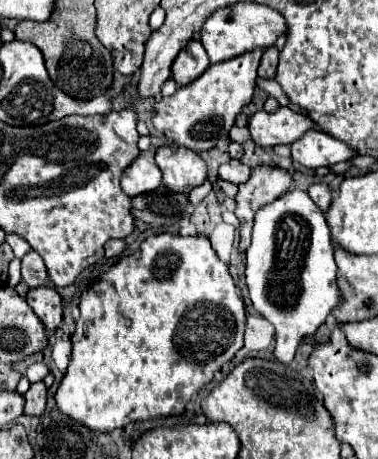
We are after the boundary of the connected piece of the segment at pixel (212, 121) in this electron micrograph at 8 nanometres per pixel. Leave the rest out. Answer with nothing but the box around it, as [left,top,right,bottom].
[154,49,264,153]

